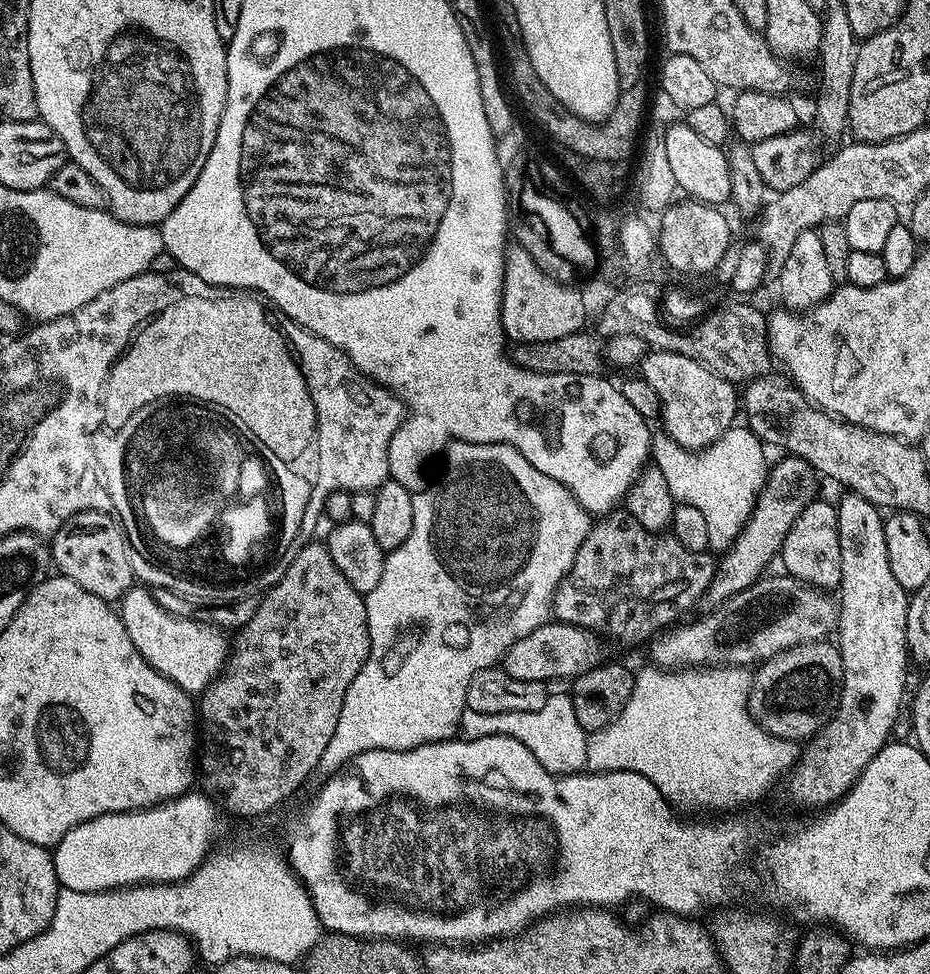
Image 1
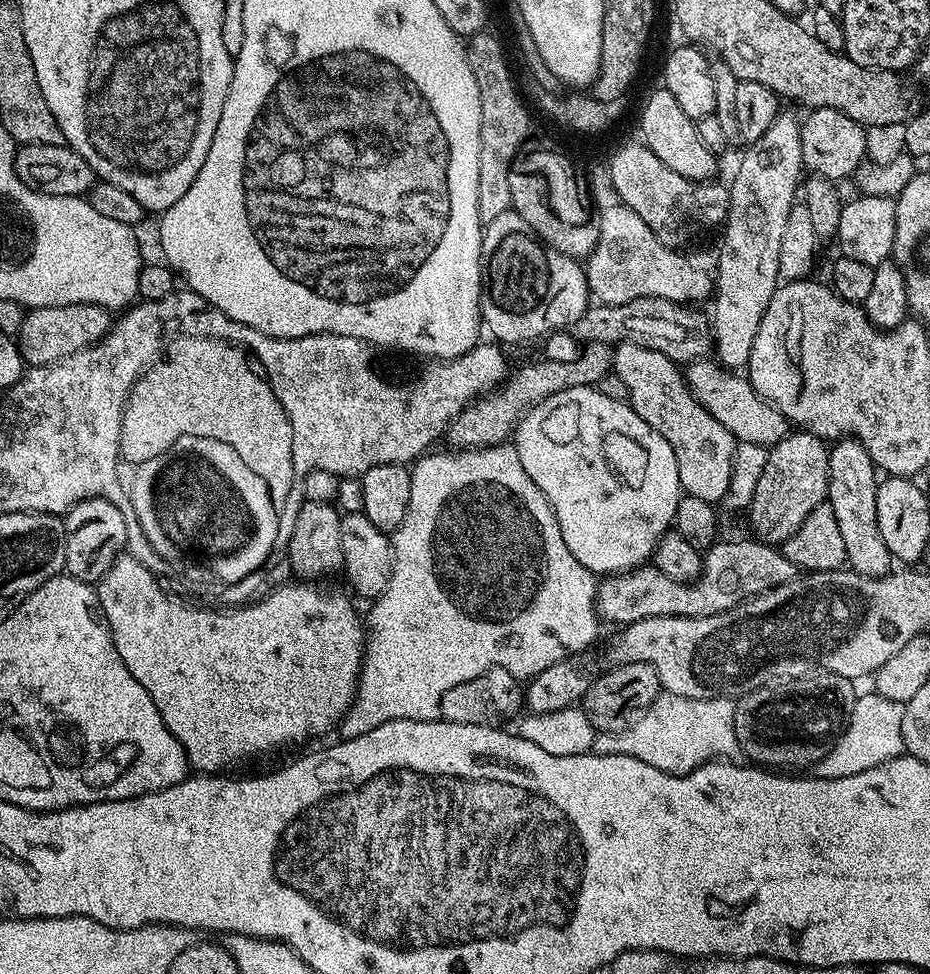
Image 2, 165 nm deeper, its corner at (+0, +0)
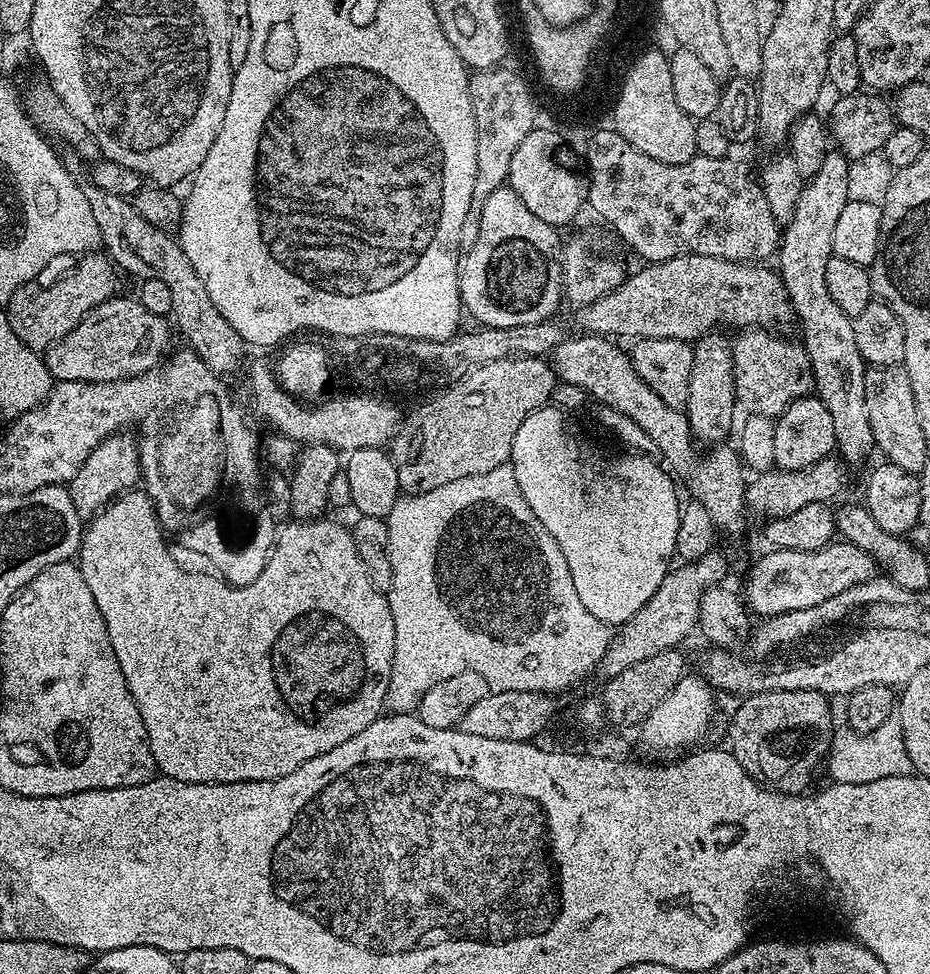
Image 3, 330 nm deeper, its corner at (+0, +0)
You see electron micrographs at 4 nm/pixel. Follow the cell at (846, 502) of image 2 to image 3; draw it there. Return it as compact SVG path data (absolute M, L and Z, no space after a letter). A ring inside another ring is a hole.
M829 150L826 154L826 158L822 158L822 166L818 166L818 170L812 176L807 177L802 194L798 194L798 206L794 206L794 214L783 225L782 235L780 237L780 246L778 249L778 271L782 282L786 286L786 294L788 295L788 301L792 304L792 313L795 319L800 319L800 332L804 335L802 339L802 347L804 353L808 356L808 361L812 367L812 382L814 385L815 395L819 396L822 406L826 406L826 410L830 410L830 418L834 418L834 438L836 439L835 451L838 453L839 459L843 461L845 465L851 466L851 464L860 464L868 456L868 451L873 451L874 445L872 443L872 431L870 430L870 418L868 417L868 411L866 410L866 365L862 354L858 354L858 346L854 342L854 326L852 325L852 317L842 314L842 309L834 302L834 298L830 298L830 289L826 286L826 262L830 262L832 257L832 247L834 246L834 225L838 223L838 217L842 214L842 206L848 204L848 192L847 192L847 176L848 167L850 161L843 152L839 150Z

